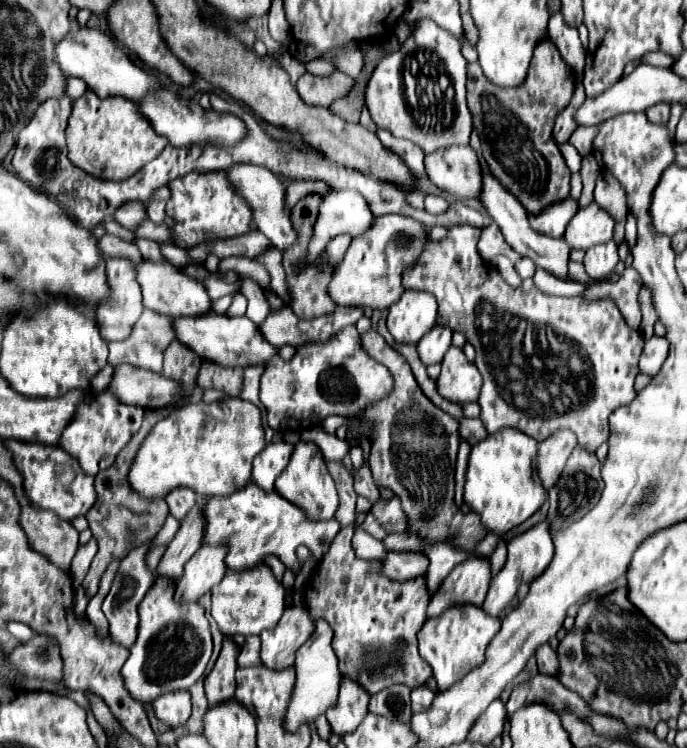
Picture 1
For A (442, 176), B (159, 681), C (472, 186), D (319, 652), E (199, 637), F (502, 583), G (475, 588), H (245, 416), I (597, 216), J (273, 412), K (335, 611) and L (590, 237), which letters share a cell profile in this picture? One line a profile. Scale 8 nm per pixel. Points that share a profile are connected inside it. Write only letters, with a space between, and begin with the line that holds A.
A C
B E
D
F
G
H
I L
J
K

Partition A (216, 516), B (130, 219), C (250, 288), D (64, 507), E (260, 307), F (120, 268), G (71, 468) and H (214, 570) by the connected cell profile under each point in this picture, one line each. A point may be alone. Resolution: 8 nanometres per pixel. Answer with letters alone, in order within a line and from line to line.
A
B
C E
D G
F
H

